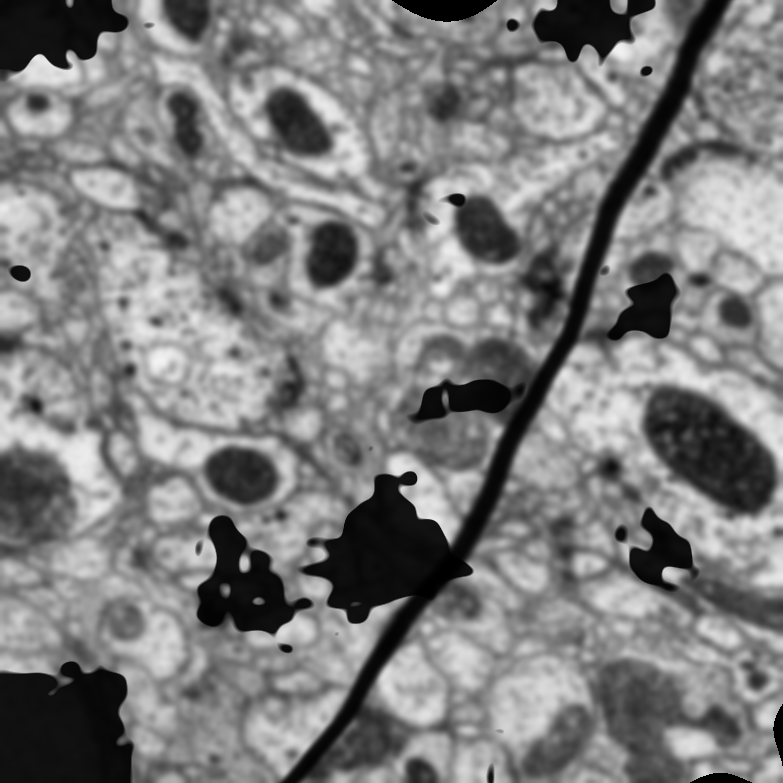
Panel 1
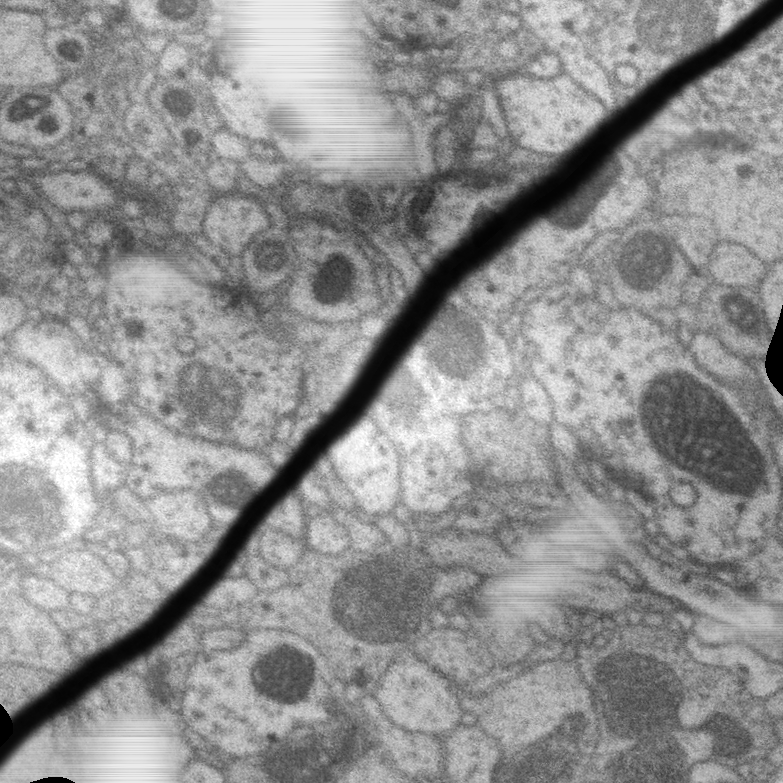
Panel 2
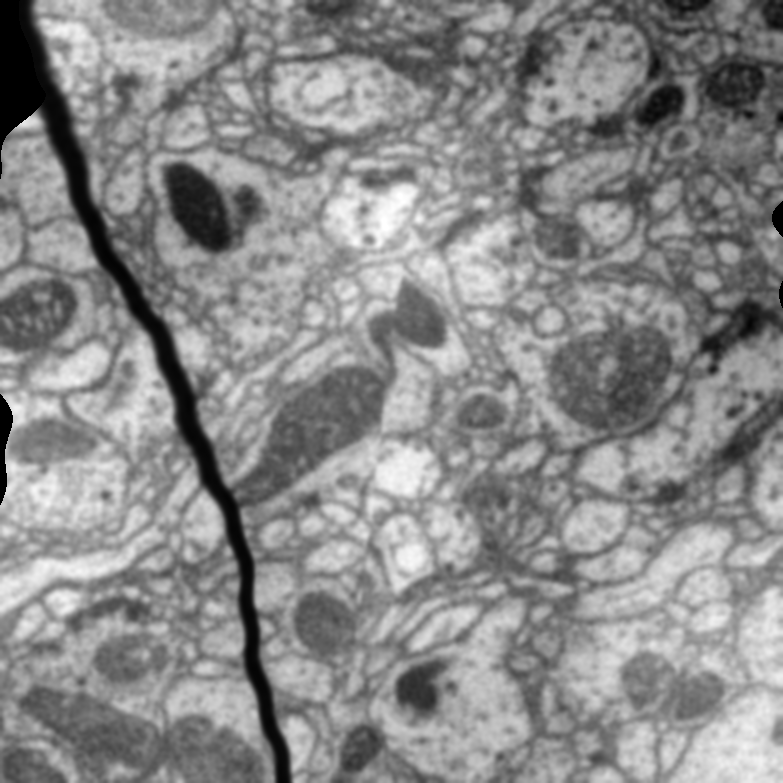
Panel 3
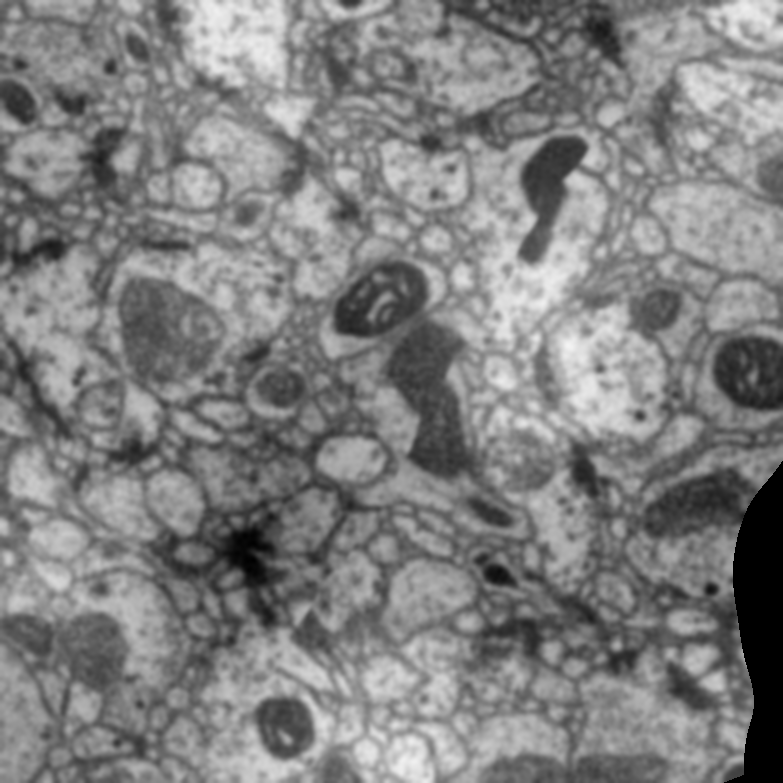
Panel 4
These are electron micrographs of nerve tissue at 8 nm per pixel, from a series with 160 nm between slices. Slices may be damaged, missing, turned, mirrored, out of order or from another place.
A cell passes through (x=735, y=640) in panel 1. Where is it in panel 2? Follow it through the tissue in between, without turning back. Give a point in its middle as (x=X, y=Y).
(x=705, y=629)

